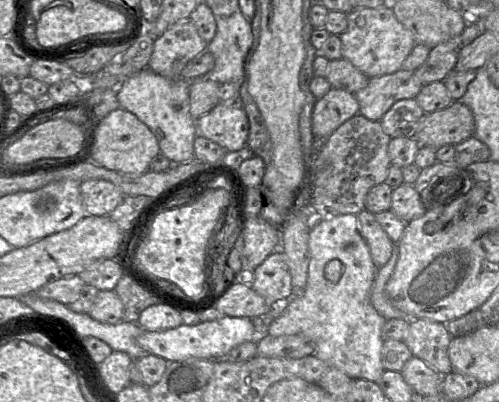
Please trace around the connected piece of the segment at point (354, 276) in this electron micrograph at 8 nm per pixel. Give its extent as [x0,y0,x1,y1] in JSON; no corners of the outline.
[268,213,387,383]

